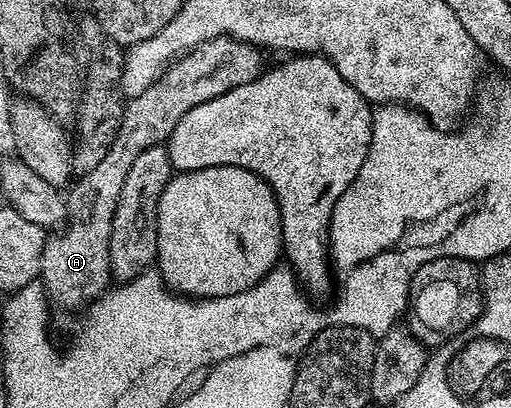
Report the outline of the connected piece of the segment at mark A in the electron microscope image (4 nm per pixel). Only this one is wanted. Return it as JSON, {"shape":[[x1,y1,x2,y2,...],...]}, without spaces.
{"shape":[[228,35,212,39,172,60,169,68,150,87,124,104,121,125,113,137,113,144,107,149,107,157,68,188,65,235,50,234,43,245,39,279,48,302,56,310,58,307,61,311,80,312,110,286,111,221,115,217,115,205,127,178,127,169,131,169,135,157,139,157,143,149,164,144,175,125,179,125,179,117,195,105,203,105,203,101,211,101,239,85,247,85,247,81,258,79,263,70,260,54,262,52,254,44,241,39,231,39]]}

